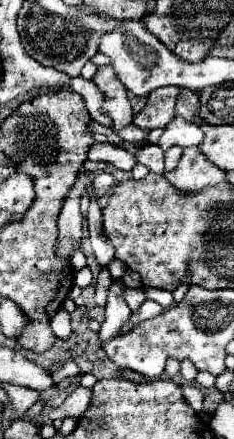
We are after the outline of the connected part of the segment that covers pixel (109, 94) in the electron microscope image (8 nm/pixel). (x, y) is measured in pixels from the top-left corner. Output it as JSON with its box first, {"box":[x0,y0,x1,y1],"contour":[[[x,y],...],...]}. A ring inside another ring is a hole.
{"box":[94,69,132,131],"contour":[[[98,69],[94,75],[94,85],[102,91],[104,101],[102,101],[102,113],[112,117],[112,129],[120,131],[132,123],[132,105],[128,99],[128,93],[124,85],[114,75],[114,69]]]}

